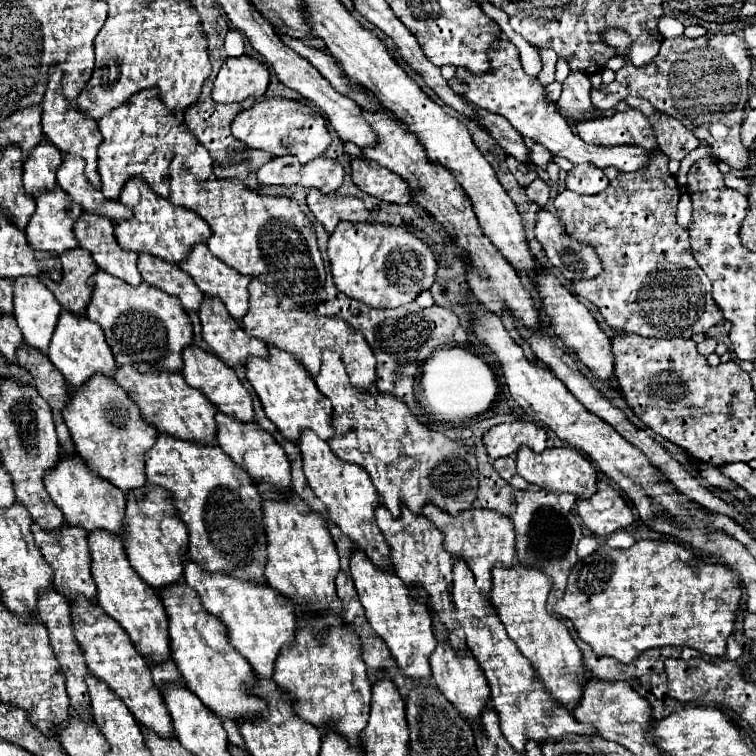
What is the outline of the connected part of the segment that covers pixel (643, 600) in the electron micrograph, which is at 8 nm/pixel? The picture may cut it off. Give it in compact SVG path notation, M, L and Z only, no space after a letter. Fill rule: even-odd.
M636 541L630 549L612 549L602 545L574 565L566 593L562 601L554 605L554 613L570 619L580 639L586 641L598 655L614 657L620 663L632 663L636 653L664 645L692 647L710 657L724 657L726 639L734 631L736 611L742 595L740 579L736 577L732 591L732 581L726 575L734 573L724 565L700 563L692 551L670 541Z

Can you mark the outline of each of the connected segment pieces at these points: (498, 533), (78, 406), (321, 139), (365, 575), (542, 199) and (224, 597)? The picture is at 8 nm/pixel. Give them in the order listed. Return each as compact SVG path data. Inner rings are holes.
M424 505L422 515L428 517L442 533L444 533L444 549L452 555L452 559L464 559L476 579L476 591L484 597L490 597L492 589L492 567L500 563L502 567L510 569L514 565L514 525L502 513L494 513L488 509L472 507L468 513L460 517L448 517L442 509L434 505Z
M92 377L84 389L70 389L70 393L72 405L64 409L64 421L70 429L76 453L80 453L80 459L84 459L88 469L110 481L124 495L146 487L144 453L156 443L156 429L140 421L140 413L136 413L136 405L128 401L124 389L120 389L114 379Z
M260 99L254 107L242 111L232 121L232 135L250 149L262 149L272 157L294 155L300 163L322 155L330 145L330 135L324 123L324 117L314 111L308 103L292 99Z
M358 549L350 559L350 571L360 601L366 609L366 619L374 633L386 643L400 673L408 679L428 679L432 675L428 661L436 647L428 609L424 609L424 605L420 605L420 601L416 601L412 593L408 593L408 589L404 589L404 583L400 581L400 577L396 577L394 571L382 573L382 569L376 569L372 561L368 561Z
M534 179L528 187L526 187L526 195L530 197L530 201L534 201L536 205L544 207L548 203L550 197L550 187L542 181L542 179Z
M188 557L184 563L184 581L198 593L202 607L224 623L230 643L246 657L252 669L260 677L270 679L280 649L284 645L292 645L296 637L296 617L292 605L280 601L280 597L276 597L268 585L260 587L254 581L240 581L224 573L204 573Z

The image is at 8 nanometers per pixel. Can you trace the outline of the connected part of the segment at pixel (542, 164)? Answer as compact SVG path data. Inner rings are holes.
M534 145L532 149L530 149L530 153L532 153L532 163L538 167L538 169L546 169L548 167L548 161L552 159L552 153L548 153L548 149L544 149L542 145Z

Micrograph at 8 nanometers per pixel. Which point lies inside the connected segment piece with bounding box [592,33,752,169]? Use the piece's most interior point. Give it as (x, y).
(703, 82)

